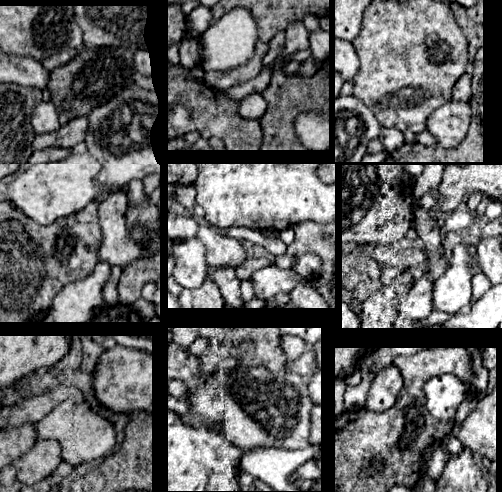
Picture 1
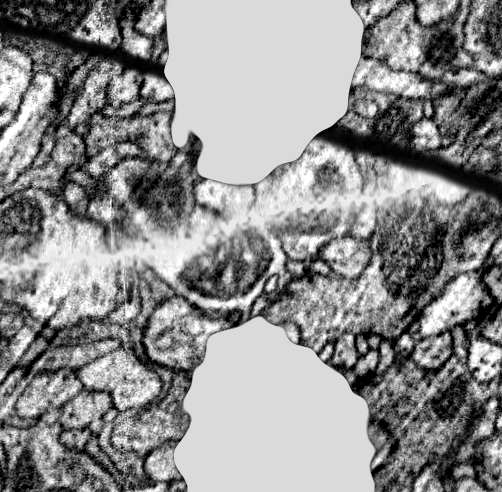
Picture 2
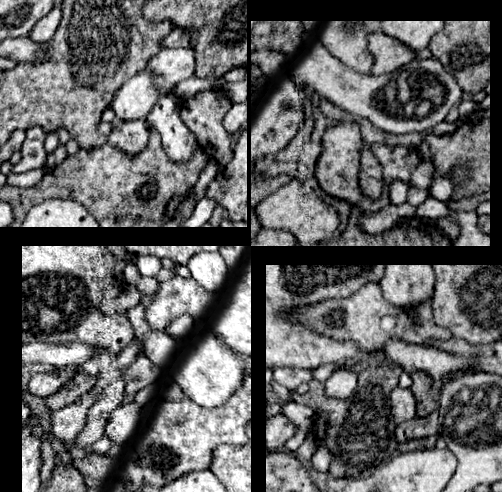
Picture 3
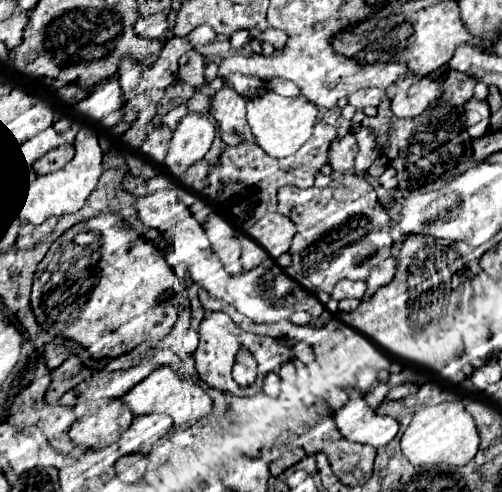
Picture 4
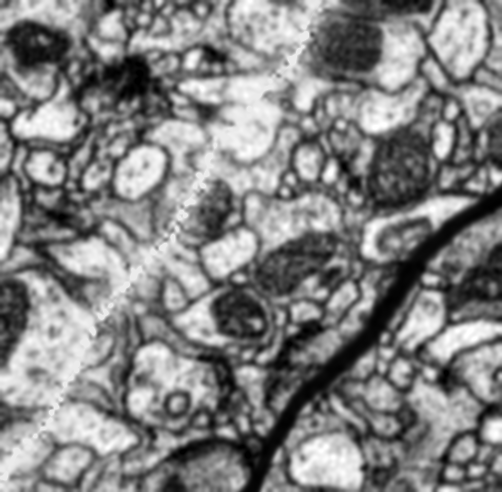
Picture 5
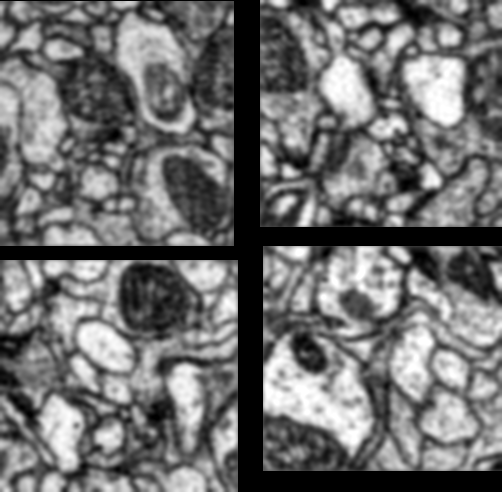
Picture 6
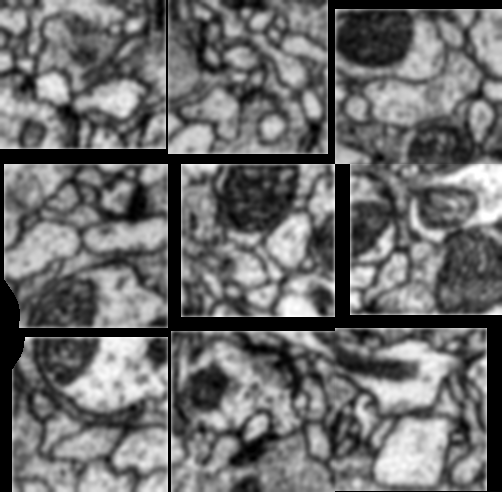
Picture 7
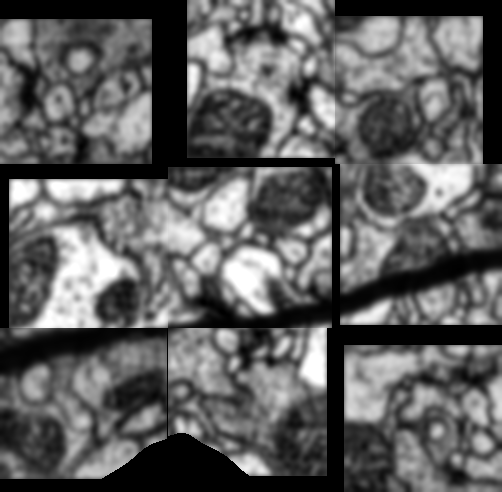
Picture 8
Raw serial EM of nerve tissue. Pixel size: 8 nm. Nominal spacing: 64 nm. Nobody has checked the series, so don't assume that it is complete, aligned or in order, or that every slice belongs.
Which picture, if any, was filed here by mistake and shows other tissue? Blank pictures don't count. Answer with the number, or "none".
none

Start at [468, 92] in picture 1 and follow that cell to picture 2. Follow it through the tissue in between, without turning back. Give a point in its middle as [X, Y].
[365, 226]

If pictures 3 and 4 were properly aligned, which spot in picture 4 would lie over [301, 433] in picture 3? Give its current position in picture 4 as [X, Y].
[371, 150]

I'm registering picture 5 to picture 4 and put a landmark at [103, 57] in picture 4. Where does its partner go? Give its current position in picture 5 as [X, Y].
[59, 67]

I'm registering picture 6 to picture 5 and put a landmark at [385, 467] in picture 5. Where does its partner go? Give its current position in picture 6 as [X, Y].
[439, 32]

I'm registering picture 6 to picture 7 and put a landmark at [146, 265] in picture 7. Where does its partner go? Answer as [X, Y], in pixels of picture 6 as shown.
[217, 405]

